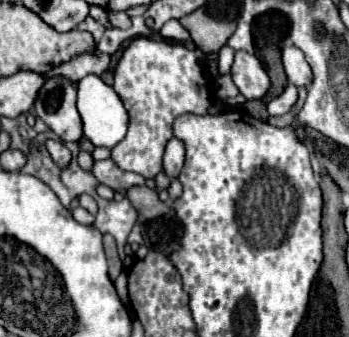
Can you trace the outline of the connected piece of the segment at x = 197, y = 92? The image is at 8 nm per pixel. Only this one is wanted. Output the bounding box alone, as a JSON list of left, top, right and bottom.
[111,37,217,179]

